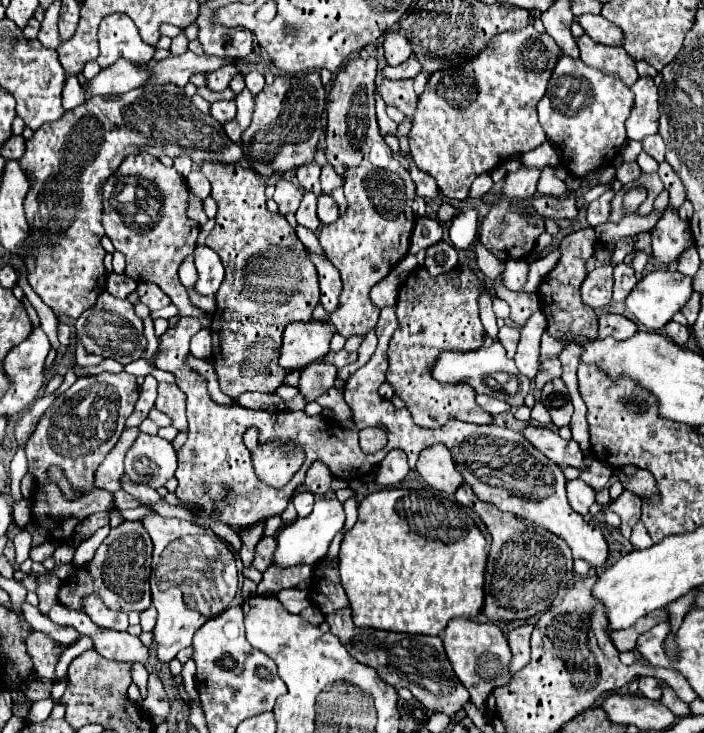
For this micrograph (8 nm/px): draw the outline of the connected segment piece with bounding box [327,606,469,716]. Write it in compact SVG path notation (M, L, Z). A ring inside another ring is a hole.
M349 606L341 608L327 616L331 632L337 634L341 644L349 650L349 654L371 668L393 688L409 688L413 696L431 712L443 712L453 716L461 710L465 702L469 702L469 692L457 680L439 636L421 636L421 634L399 634L375 628L359 628L351 620Z

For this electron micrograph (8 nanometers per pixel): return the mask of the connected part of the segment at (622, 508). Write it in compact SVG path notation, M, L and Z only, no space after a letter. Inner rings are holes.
M623 492L619 500L611 502L609 510L617 512L621 518L621 532L625 538L631 536L631 528L639 522L639 510L641 510L641 498L633 492Z

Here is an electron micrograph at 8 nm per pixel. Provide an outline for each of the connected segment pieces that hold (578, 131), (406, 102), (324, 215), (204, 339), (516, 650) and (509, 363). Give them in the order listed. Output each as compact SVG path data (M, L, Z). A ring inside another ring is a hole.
M561 54L545 96L537 104L539 122L547 132L547 140L561 150L561 164L577 178L605 168L621 152L627 142L625 118L633 108L633 92L617 78L597 68L589 68L581 60Z
M383 78L377 84L377 94L385 100L385 104L399 108L405 116L411 116L417 108L417 96L413 90L413 80L387 80Z
M321 194L317 198L317 216L323 224L333 224L337 218L339 218L339 212L337 212L337 202L327 196L327 194Z
M199 330L191 338L191 354L199 360L211 360L211 334L209 334L209 330Z
M525 624L525 626L519 626L507 634L507 642L511 648L511 664L509 664L511 676L517 674L521 668L525 668L525 664L529 662L529 636L531 636L531 632L533 632L533 626Z
M493 342L491 346L481 346L477 350L471 350L471 352L441 352L441 356L433 362L431 366L431 376L437 380L437 382L447 382L447 384L469 384L477 394L487 394L487 396L495 396L499 400L505 400L513 406L513 410L523 404L523 398L527 396L527 392L531 390L531 382L521 376L521 372L517 372L517 366L513 360L509 360L505 356L505 348L499 344L499 342ZM505 374L507 378L517 378L519 386L517 386L517 392L515 394L509 394L505 390L495 390L493 384L489 384L491 378L497 378Z

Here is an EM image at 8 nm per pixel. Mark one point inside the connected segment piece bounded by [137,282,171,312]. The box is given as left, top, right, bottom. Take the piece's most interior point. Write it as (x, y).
(149, 294)

